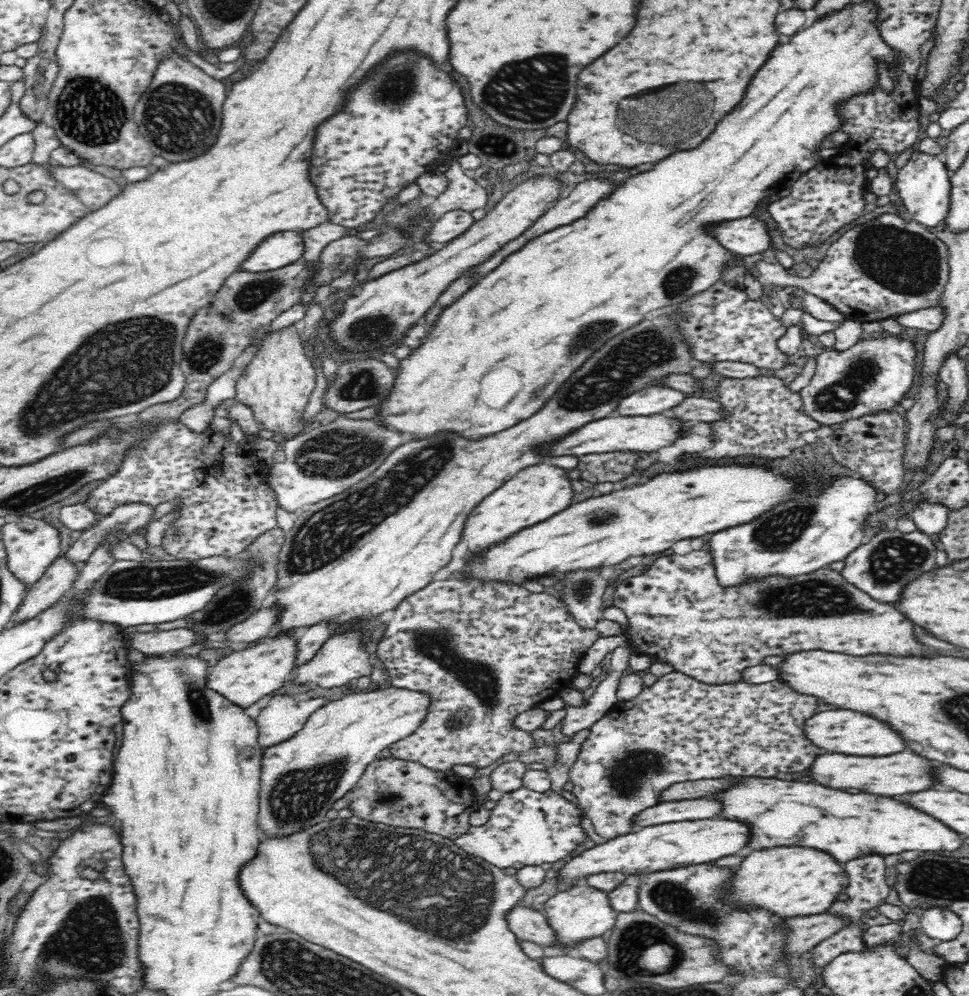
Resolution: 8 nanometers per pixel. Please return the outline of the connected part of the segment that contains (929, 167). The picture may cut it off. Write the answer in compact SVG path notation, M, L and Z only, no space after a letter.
M916 151L912 154L910 160L898 170L894 182L910 218L933 229L944 227L950 208L951 173L947 170L943 161L943 157Z

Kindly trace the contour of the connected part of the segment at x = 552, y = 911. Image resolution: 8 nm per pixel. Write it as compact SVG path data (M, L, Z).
M586 882L562 886L557 894L544 904L544 910L550 925L558 931L560 943L568 948L573 948L579 940L602 936L613 928L619 914L610 903L608 891L596 889Z

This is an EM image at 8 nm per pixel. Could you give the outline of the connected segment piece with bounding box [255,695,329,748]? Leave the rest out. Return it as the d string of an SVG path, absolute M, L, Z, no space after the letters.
M292 695L273 696L255 718L260 733L258 744L268 748L292 738L328 702L326 698L296 700Z

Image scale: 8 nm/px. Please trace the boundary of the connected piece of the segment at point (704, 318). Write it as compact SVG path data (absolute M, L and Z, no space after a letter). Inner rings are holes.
M716 283L709 291L701 292L675 308L682 309L688 315L688 322L682 322L682 332L690 340L698 361L707 364L744 362L773 371L792 362L790 356L784 356L776 346L776 340L784 334L786 326L760 300L748 298L744 288Z

